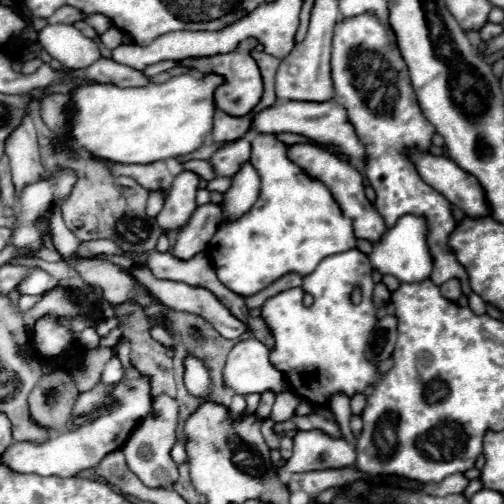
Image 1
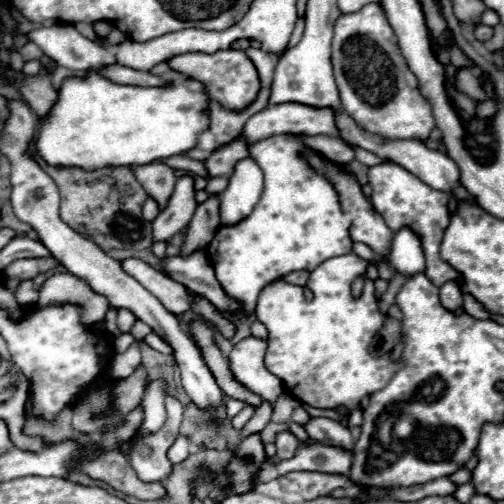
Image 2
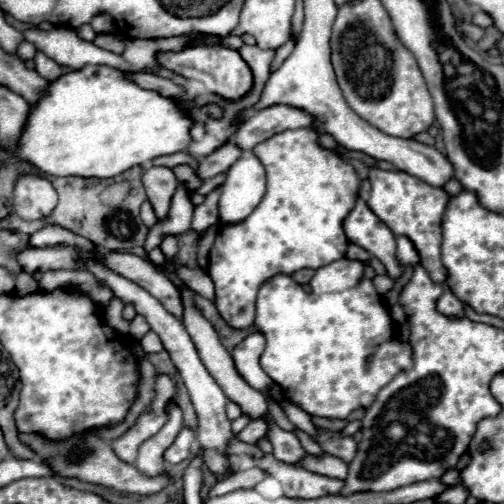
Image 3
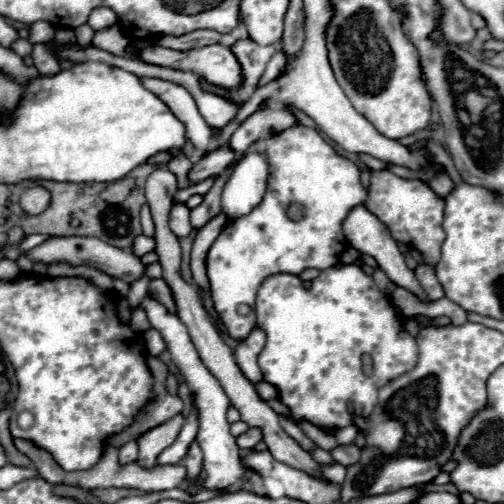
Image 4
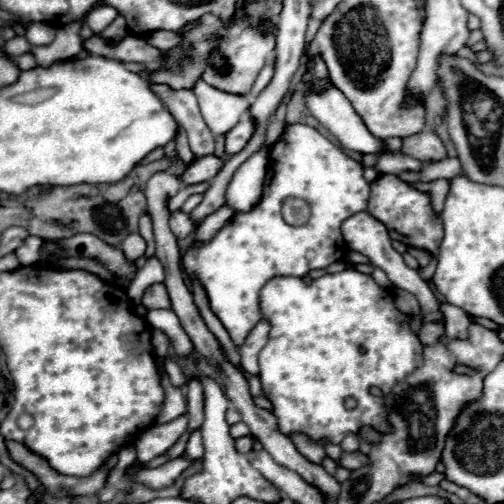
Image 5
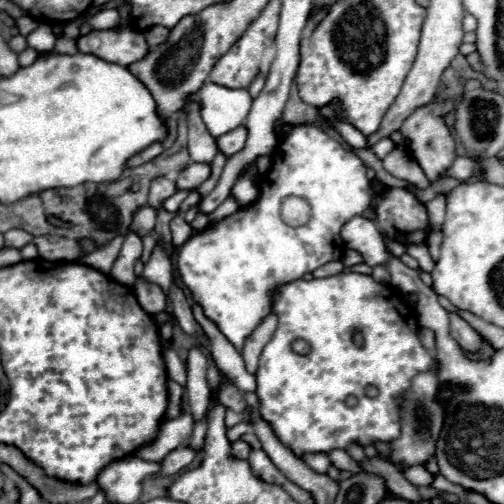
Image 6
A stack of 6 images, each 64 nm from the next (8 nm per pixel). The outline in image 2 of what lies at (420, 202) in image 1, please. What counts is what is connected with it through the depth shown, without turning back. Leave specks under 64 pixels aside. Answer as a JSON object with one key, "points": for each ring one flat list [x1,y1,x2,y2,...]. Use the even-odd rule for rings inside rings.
{"points":[[368,4,336,20,332,66,342,108,360,128,388,140,426,140,430,136,434,128,432,108,420,94,416,76,406,64,380,4],[384,160,378,166,368,168,368,182,372,186,372,200,370,202,372,202,374,210,384,218,388,228,392,232,396,232,402,226,410,226,420,236,422,246,424,246,424,254,426,254,426,276,428,276,428,280,432,280,432,284,436,284,436,286,442,286,448,280,460,280,462,282,460,272,456,272,448,262,444,262,440,258,442,236,450,224,448,194,430,188,420,178,416,178,412,172,408,172,406,168,400,168,394,162,388,162,388,160],[466,294,466,296,464,296,464,310,466,310,470,316,480,318,480,320,490,318,490,314,484,310,484,306,482,306,472,294]]}

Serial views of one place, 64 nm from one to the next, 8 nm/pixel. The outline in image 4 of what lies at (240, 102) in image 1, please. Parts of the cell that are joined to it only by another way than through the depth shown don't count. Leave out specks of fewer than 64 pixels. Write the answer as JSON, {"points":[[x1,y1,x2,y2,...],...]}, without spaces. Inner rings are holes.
{"points":[[214,44,214,46,204,46,204,48,194,48,194,50,186,50,186,52,178,52,178,50,170,50,170,48,162,48,162,46,150,46,142,52,138,52,140,58,144,62,150,64,158,64,158,66,168,66,168,68,178,68,184,72,194,72,198,74,202,80,220,86,224,90,238,90,244,82,244,74,242,74,242,66,236,60,236,56,232,54,230,48]]}

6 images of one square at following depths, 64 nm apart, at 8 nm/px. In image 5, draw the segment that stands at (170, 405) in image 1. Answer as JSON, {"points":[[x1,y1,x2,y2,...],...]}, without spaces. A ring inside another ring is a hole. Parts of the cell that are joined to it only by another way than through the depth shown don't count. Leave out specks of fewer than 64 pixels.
{"points":[[178,416,172,422,152,424,144,432,140,432,140,436,134,440,138,452,138,464,148,464,148,460,160,456,170,446,174,446,174,442,184,434,186,426,188,426,188,418]]}

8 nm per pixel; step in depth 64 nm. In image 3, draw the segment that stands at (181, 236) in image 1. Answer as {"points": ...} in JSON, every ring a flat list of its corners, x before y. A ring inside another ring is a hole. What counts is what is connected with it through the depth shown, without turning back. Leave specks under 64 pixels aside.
{"points":[[220,188,212,190,206,200,196,206,194,218,192,218,192,230,196,234,204,234,208,228,218,224,218,198,220,198]]}

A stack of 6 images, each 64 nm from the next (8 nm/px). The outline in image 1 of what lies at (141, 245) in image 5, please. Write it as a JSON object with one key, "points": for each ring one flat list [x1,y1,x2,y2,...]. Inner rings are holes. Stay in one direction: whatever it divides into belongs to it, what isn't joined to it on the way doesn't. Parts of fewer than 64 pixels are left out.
{"points":[[182,170,174,178,172,186,168,188,168,196,166,196,164,208,156,216,158,224,166,232,184,226,190,220,192,212,196,210,194,196,196,196,198,184,200,184,200,176,196,172,190,172,190,170]]}

